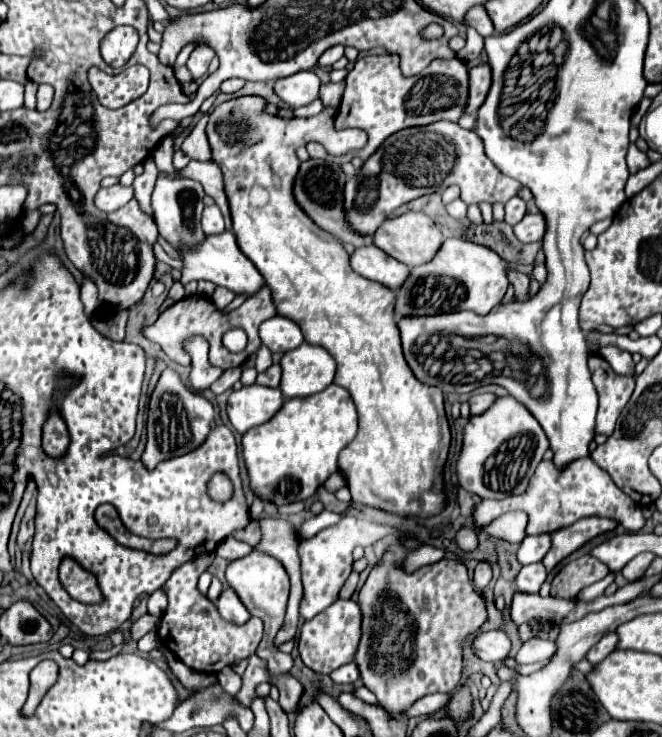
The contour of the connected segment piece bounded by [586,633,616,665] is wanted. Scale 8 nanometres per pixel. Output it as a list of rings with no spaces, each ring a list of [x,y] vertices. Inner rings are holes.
[[[608,633],[608,635],[604,635],[594,647],[592,647],[592,651],[588,651],[588,661],[592,663],[592,665],[596,665],[596,663],[600,663],[606,655],[610,655],[612,651],[614,651],[614,635],[616,633]]]

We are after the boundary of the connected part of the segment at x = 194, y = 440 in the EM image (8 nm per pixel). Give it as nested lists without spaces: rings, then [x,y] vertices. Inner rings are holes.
[[[164,369],[156,389],[150,395],[150,405],[148,405],[148,423],[146,423],[146,433],[148,433],[148,443],[142,455],[142,463],[146,469],[154,469],[160,461],[184,455],[188,451],[194,451],[196,445],[200,445],[208,431],[214,427],[214,407],[208,399],[204,399],[198,393],[192,393],[180,375],[174,369]]]

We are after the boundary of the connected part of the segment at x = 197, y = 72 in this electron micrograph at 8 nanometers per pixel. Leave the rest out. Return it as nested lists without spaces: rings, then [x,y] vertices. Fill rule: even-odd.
[[[200,45],[200,47],[196,47],[196,51],[192,51],[192,55],[190,55],[186,65],[188,65],[188,69],[190,69],[194,79],[202,79],[206,75],[208,65],[214,59],[214,55],[216,55],[214,49],[208,47],[208,45]]]

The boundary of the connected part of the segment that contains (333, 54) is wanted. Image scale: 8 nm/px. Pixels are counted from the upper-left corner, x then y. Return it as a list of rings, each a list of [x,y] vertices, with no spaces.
[[[334,45],[334,47],[326,49],[326,51],[320,55],[318,65],[322,65],[322,67],[330,67],[330,65],[336,63],[342,55],[344,55],[344,47],[342,47],[342,45]]]

